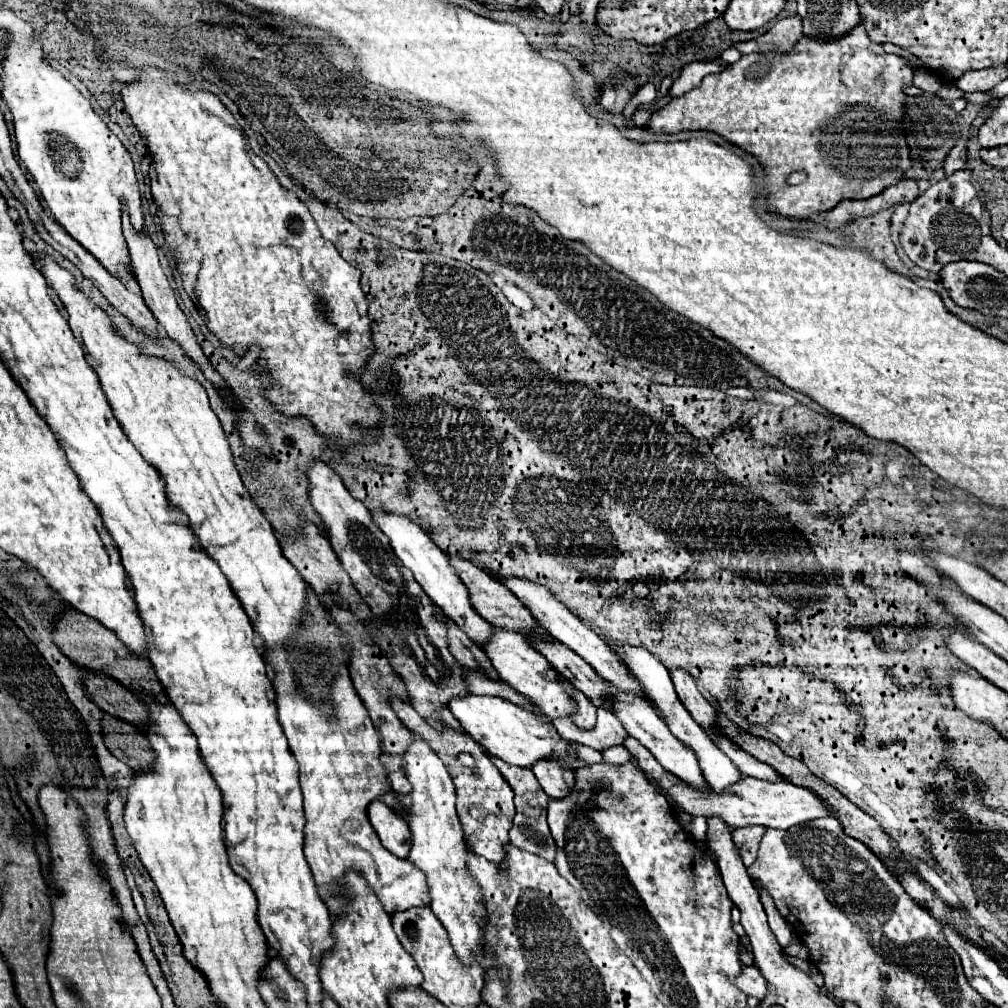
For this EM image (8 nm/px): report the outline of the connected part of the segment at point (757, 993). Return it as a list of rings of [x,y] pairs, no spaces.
[[[744,967],[744,973],[740,973],[740,977],[736,977],[736,987],[740,987],[740,991],[744,991],[746,995],[754,995],[760,1001],[768,993],[766,979],[760,975],[760,971],[756,967]]]

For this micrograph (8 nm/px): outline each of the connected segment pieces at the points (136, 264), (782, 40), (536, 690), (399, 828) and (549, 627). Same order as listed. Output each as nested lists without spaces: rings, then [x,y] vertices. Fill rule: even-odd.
[[[124,213],[124,217],[122,217],[122,229],[124,229],[124,237],[126,237],[126,243],[128,243],[128,249],[130,249],[134,275],[136,275],[136,279],[138,279],[138,285],[140,285],[140,289],[142,289],[142,297],[144,297],[146,305],[150,307],[150,311],[154,313],[154,317],[158,319],[158,323],[164,327],[166,335],[182,347],[184,355],[190,357],[190,359],[200,367],[200,371],[204,373],[204,377],[206,377],[212,385],[216,385],[216,387],[220,387],[220,391],[224,391],[224,387],[228,387],[228,385],[224,383],[224,379],[220,377],[220,373],[210,365],[210,361],[208,361],[206,355],[202,353],[202,349],[200,349],[200,345],[198,345],[198,341],[196,341],[196,337],[194,337],[194,333],[192,333],[192,327],[190,327],[186,315],[184,315],[182,309],[178,307],[176,295],[174,295],[174,291],[172,291],[172,287],[170,287],[170,281],[166,279],[166,275],[164,275],[164,271],[162,271],[162,267],[160,267],[160,263],[158,263],[158,251],[156,251],[152,239],[150,239],[150,235],[148,235],[148,233],[138,233],[138,231],[134,231],[134,227],[130,225],[130,219],[128,219],[126,213]]]
[[[798,15],[794,17],[786,17],[782,21],[778,21],[768,33],[764,33],[762,37],[754,39],[754,41],[746,41],[746,43],[736,43],[734,47],[740,53],[764,53],[764,51],[778,51],[778,53],[786,53],[790,51],[790,47],[794,47],[800,39],[802,39],[802,23],[798,19]]]
[[[492,629],[492,641],[488,643],[488,647],[484,647],[484,651],[494,669],[500,673],[500,679],[528,697],[538,709],[542,709],[544,715],[548,715],[550,719],[572,715],[572,695],[568,695],[564,687],[558,685],[560,673],[544,659],[544,655],[536,655],[536,651],[528,647],[528,639],[524,639],[524,635],[506,629]]]
[[[376,799],[368,807],[368,817],[378,833],[382,845],[396,857],[406,859],[408,857],[408,825],[392,807],[388,807],[384,801]]]
[[[500,579],[522,603],[524,607],[528,607],[534,615],[534,619],[556,639],[560,639],[560,643],[564,643],[566,647],[570,647],[572,651],[576,651],[586,663],[590,663],[594,667],[594,671],[606,679],[608,683],[612,683],[614,687],[620,687],[622,691],[640,691],[640,695],[644,695],[644,689],[640,687],[640,683],[632,677],[632,673],[628,671],[628,667],[624,665],[624,661],[620,661],[620,657],[616,653],[612,653],[612,649],[608,647],[608,643],[604,643],[604,639],[600,639],[592,629],[588,629],[578,617],[574,617],[564,605],[560,605],[550,591],[546,591],[544,587],[540,587],[538,583],[526,581],[526,579]]]

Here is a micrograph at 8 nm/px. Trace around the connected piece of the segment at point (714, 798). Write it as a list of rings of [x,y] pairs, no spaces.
[[[628,737],[624,741],[624,745],[632,753],[632,757],[640,763],[640,767],[646,773],[650,773],[674,797],[674,801],[686,813],[690,813],[694,817],[696,815],[702,815],[702,817],[720,815],[720,819],[724,819],[732,827],[762,825],[762,827],[774,827],[774,829],[788,829],[798,823],[806,823],[806,821],[812,821],[818,817],[832,815],[810,789],[792,785],[788,781],[770,783],[770,781],[744,777],[744,779],[740,779],[740,783],[736,783],[736,787],[732,787],[732,791],[728,791],[728,795],[716,795],[716,791],[712,791],[710,787],[708,787],[708,791],[692,791],[692,787],[688,787],[686,783],[680,783],[680,779],[676,779],[676,775],[668,775],[668,771],[664,771],[664,767],[660,767],[660,763],[656,763],[656,759],[652,759],[652,753],[642,743],[638,743],[634,737]]]

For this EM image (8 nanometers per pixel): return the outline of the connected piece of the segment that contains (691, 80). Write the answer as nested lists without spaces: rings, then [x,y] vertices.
[[[716,59],[716,61],[708,61],[708,63],[692,63],[692,65],[686,65],[684,71],[680,73],[680,77],[672,83],[670,95],[672,95],[672,97],[680,97],[680,95],[684,95],[686,91],[698,87],[700,81],[702,81],[706,75],[720,73],[720,71],[724,71],[724,69],[728,69],[728,67],[730,67],[730,63],[726,63],[724,59]]]

